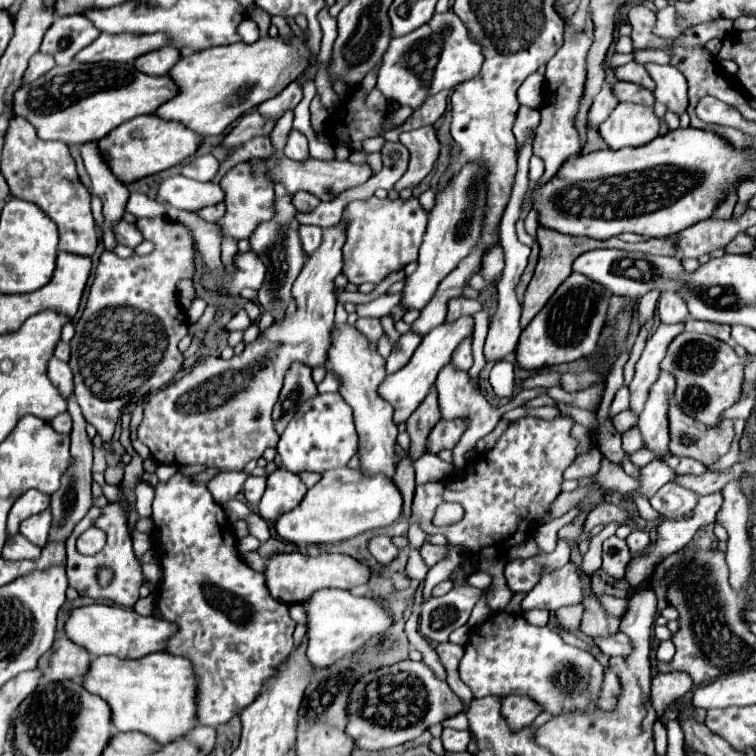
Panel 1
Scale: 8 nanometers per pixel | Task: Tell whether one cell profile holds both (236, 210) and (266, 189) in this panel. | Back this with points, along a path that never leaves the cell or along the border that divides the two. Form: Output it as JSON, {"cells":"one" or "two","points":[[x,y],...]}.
{"cells":"one","points":[[251,203]]}

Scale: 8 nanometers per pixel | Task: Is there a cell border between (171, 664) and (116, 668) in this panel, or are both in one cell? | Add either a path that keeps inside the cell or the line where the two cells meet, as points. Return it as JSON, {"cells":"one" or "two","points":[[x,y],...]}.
{"cells":"one","points":[[160,669]]}

